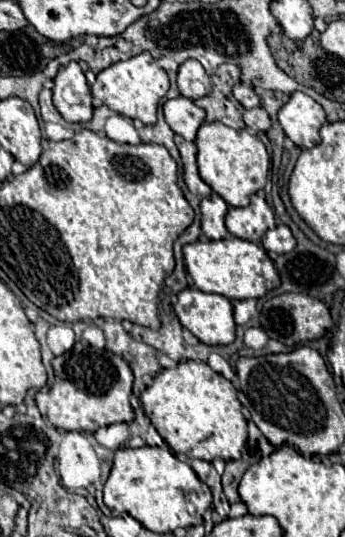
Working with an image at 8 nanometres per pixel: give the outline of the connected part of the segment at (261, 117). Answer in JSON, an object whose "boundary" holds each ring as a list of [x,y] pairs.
{"boundary":[[[264,107],[248,109],[248,111],[244,113],[244,123],[246,123],[246,127],[258,129],[258,131],[268,131],[268,129],[270,129],[270,117],[268,117],[268,113],[264,111]]]}

